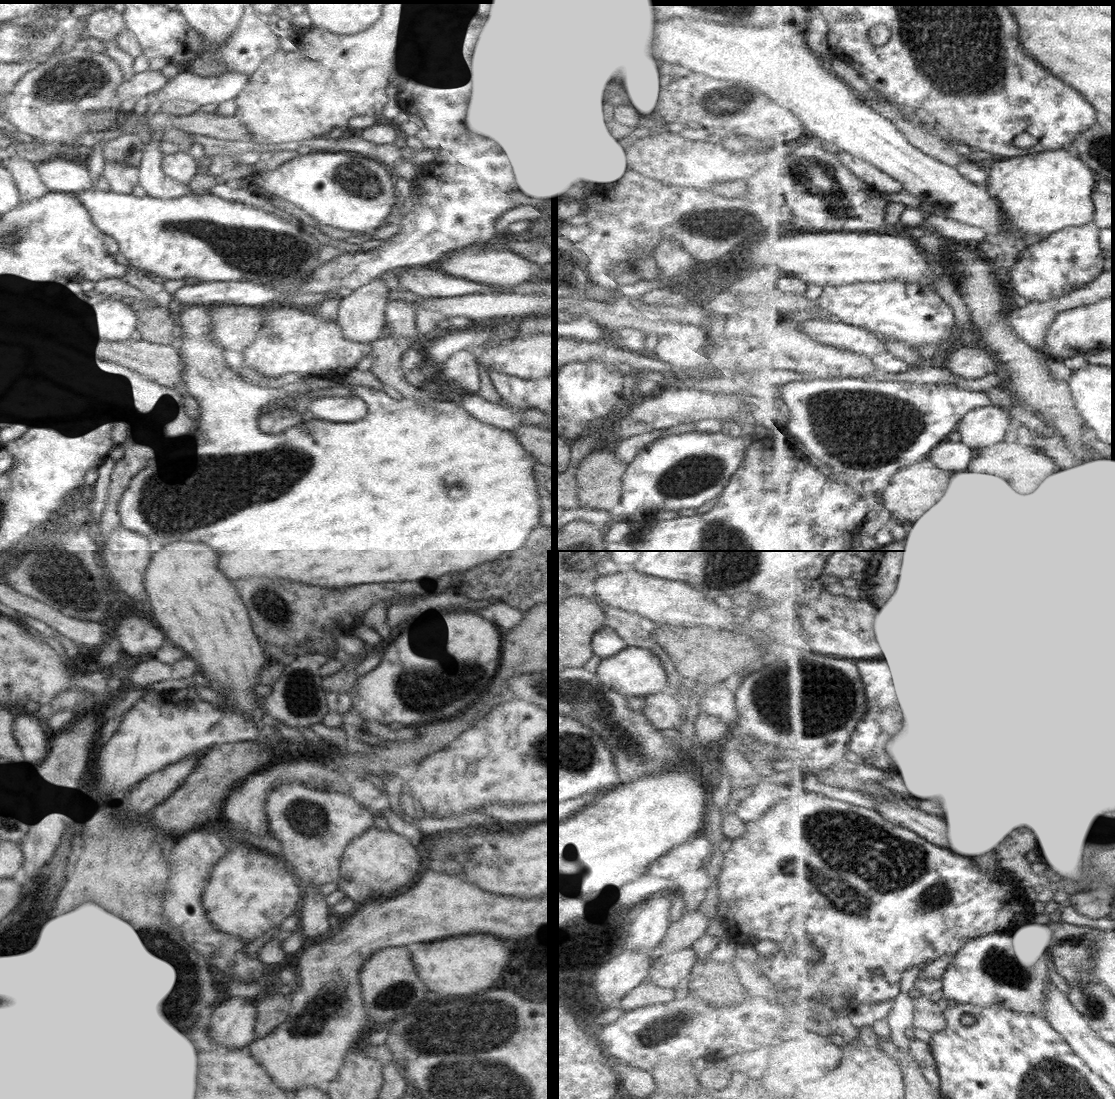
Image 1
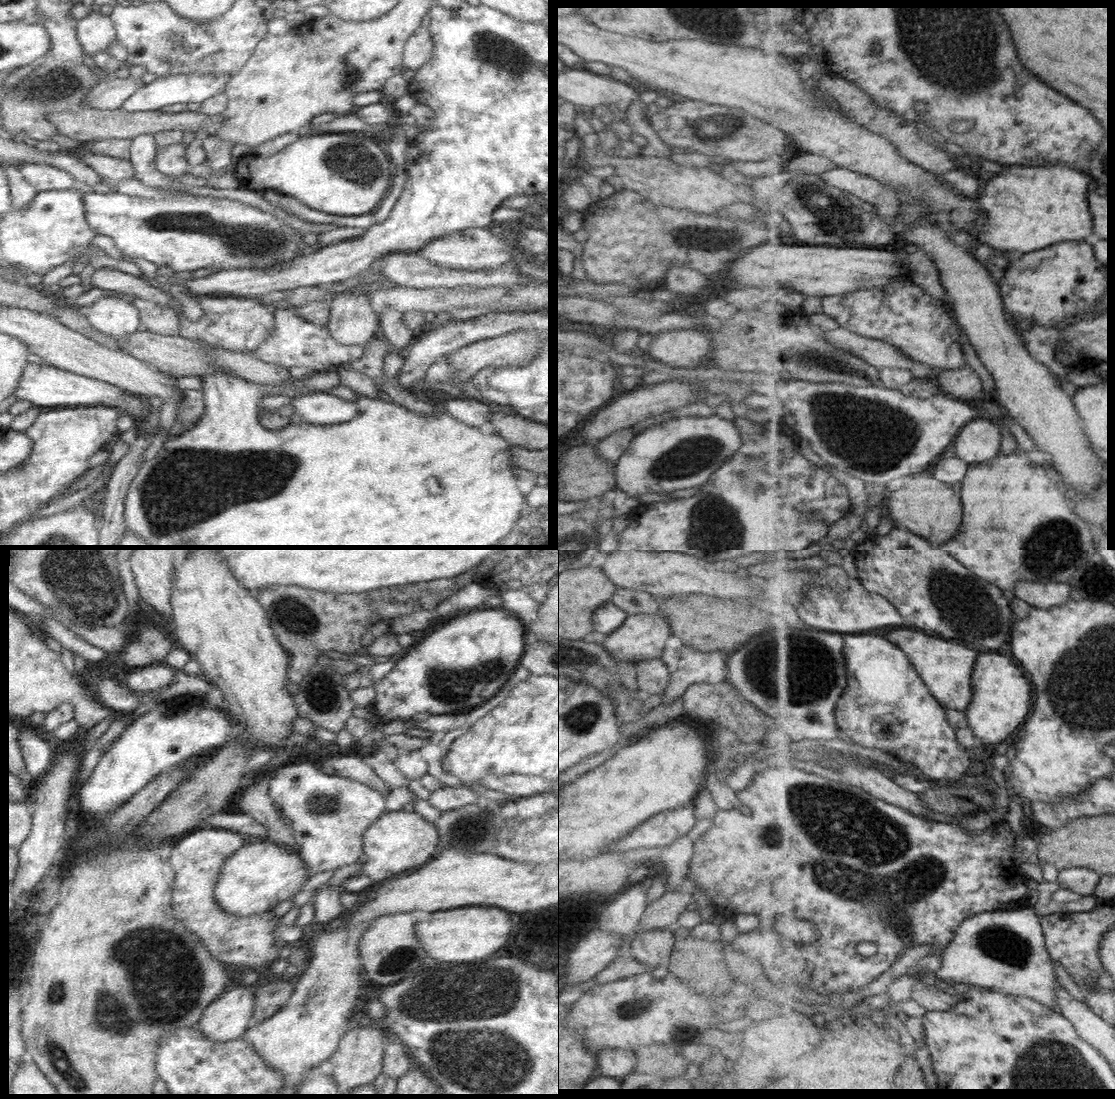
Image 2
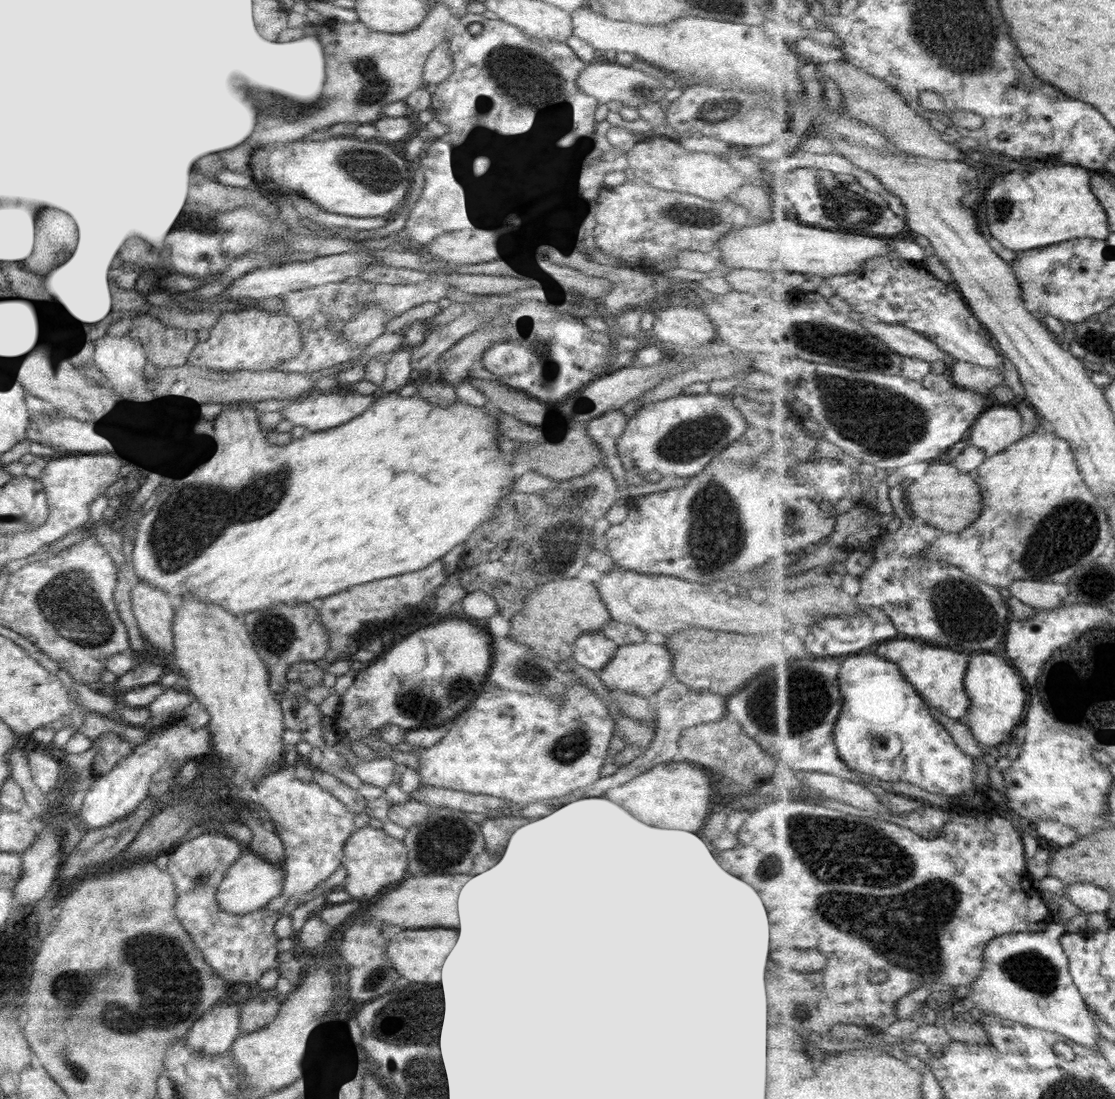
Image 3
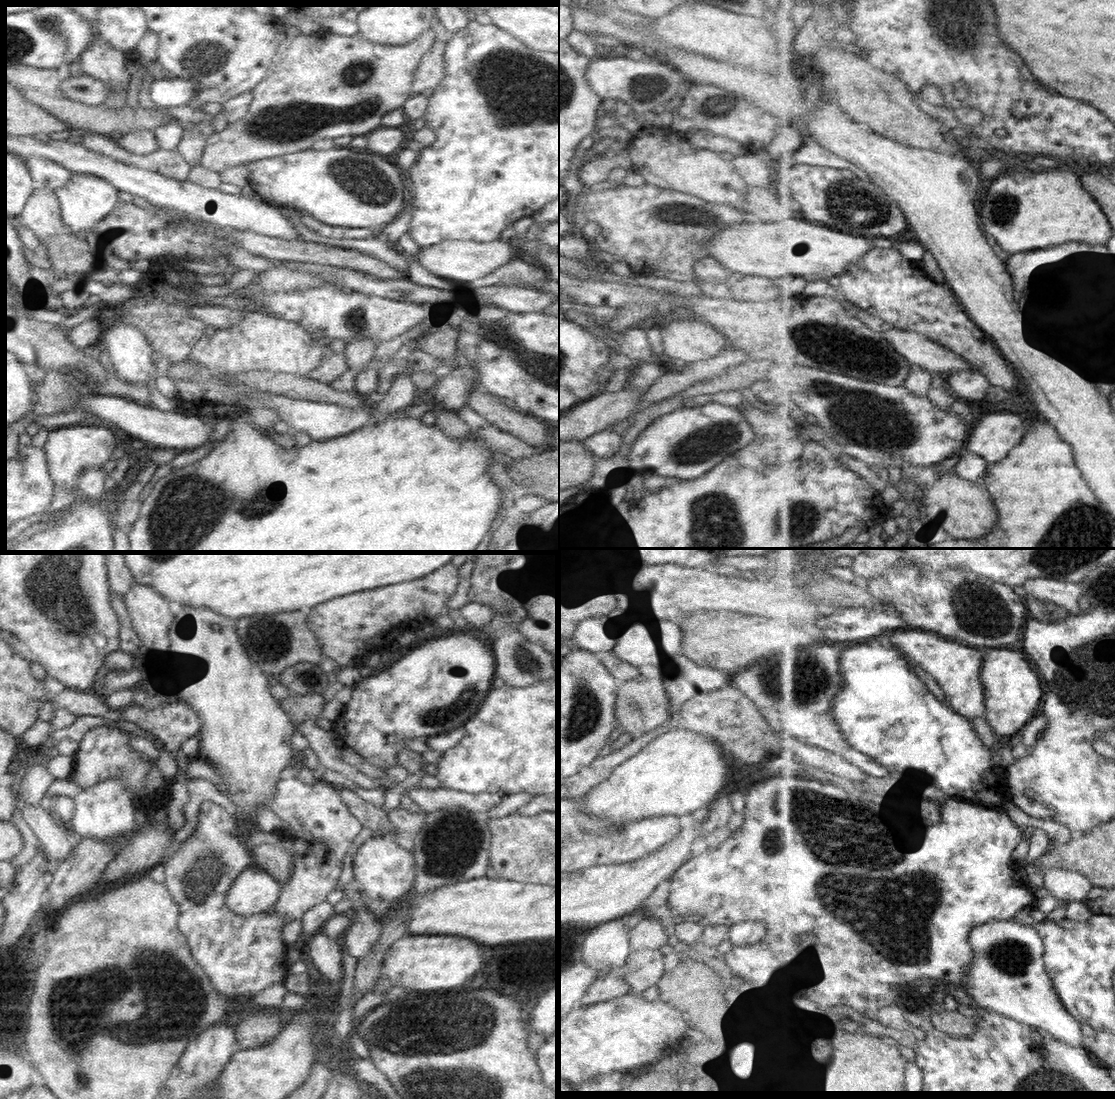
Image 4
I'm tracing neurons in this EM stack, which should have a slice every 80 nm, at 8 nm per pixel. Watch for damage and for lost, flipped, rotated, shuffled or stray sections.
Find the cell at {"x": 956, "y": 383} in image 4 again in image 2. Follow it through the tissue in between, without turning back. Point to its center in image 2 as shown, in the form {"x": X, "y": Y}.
{"x": 964, "y": 384}

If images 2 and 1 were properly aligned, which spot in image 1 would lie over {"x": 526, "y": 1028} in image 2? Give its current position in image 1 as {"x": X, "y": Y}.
{"x": 522, "y": 1061}

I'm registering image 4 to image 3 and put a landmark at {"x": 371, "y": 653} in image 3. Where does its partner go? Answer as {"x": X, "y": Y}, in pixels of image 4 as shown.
{"x": 376, "y": 658}

